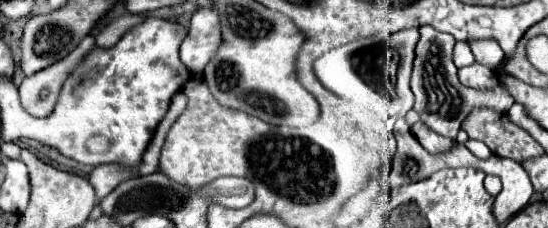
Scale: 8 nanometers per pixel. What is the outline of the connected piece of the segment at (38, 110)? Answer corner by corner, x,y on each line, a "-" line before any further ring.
87,35
65,59
59,59
57,63
45,67
45,71
37,71
37,75
25,77
19,85
21,105
25,111
33,117
47,117
57,101
57,95
69,77
69,73
75,69
75,65
81,61
81,57
95,47
95,39

